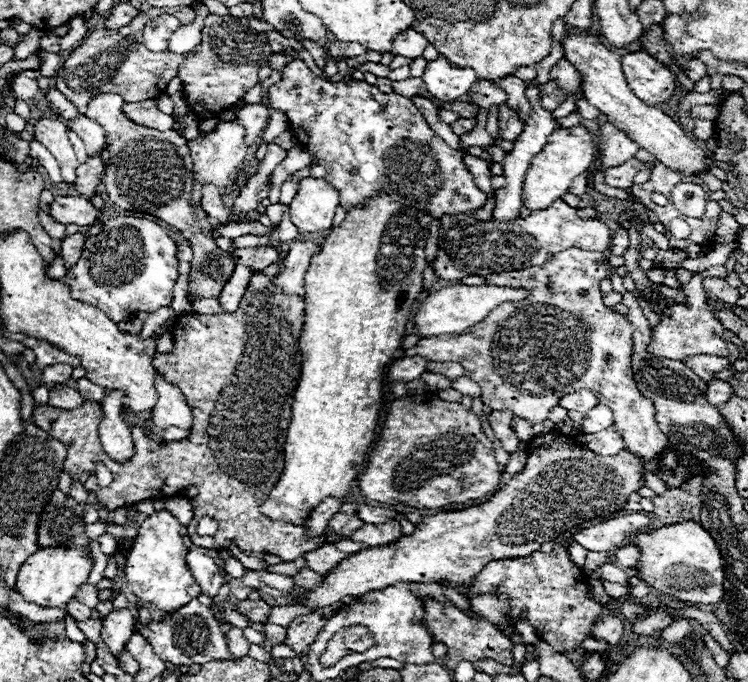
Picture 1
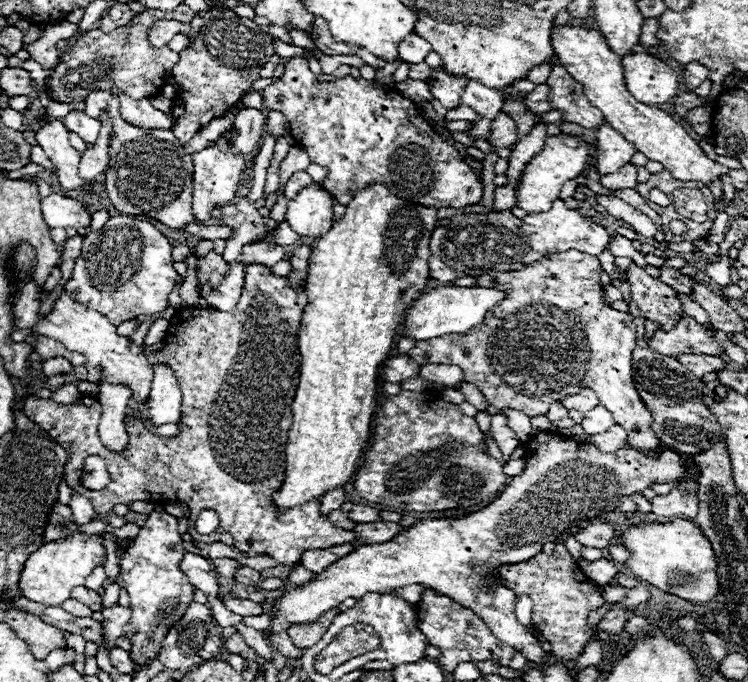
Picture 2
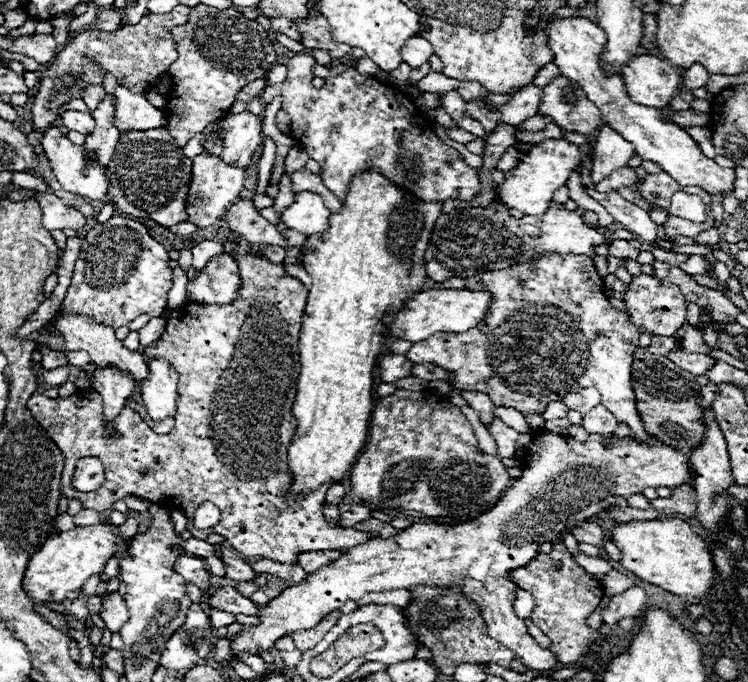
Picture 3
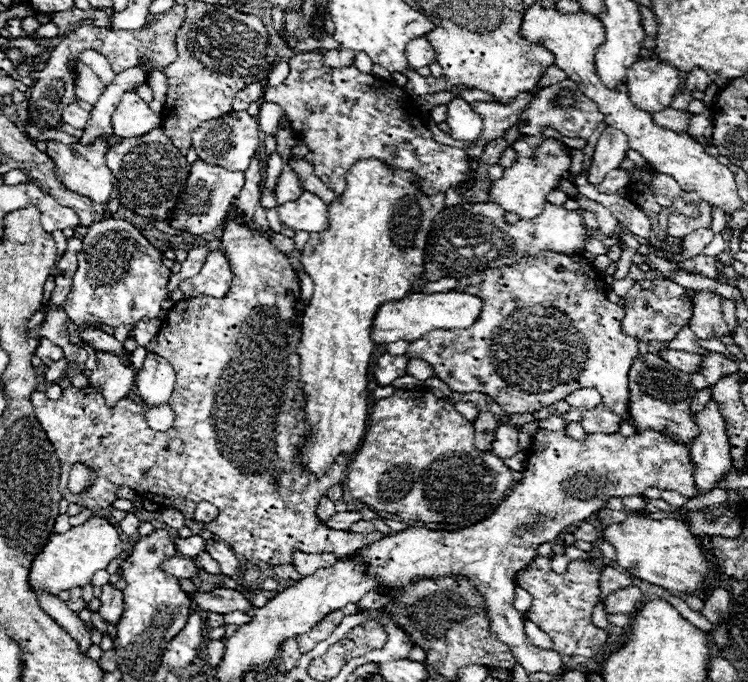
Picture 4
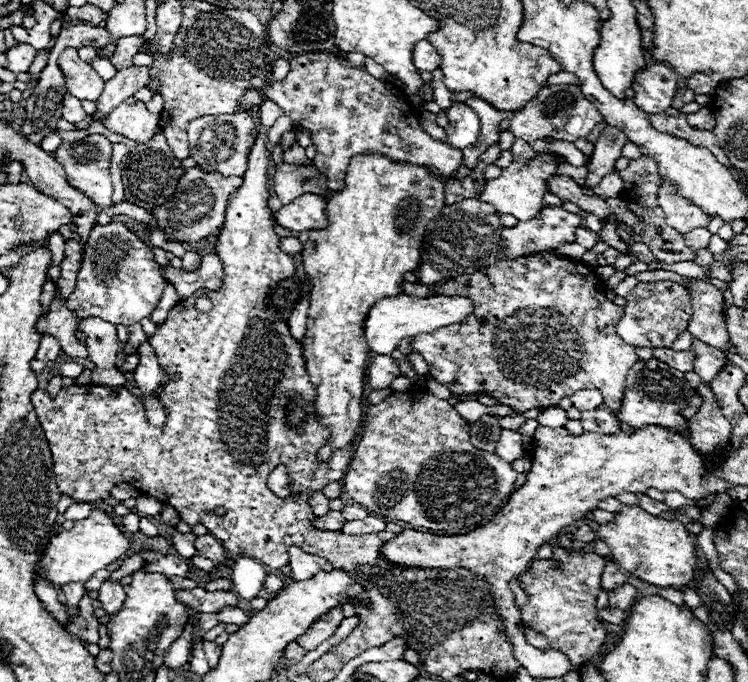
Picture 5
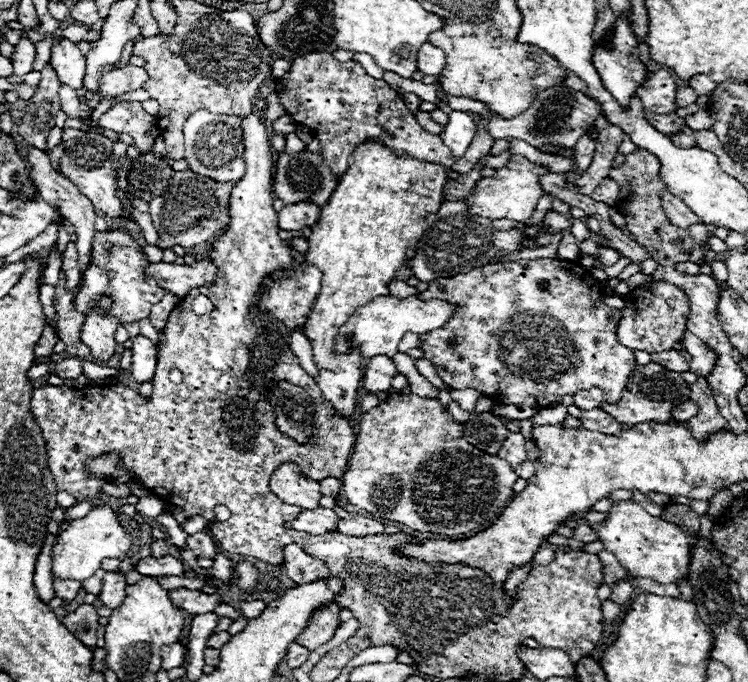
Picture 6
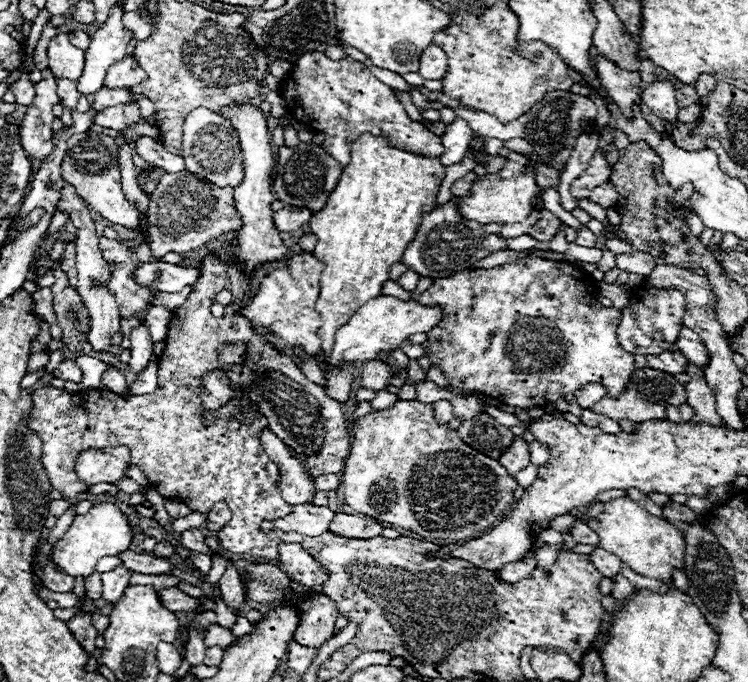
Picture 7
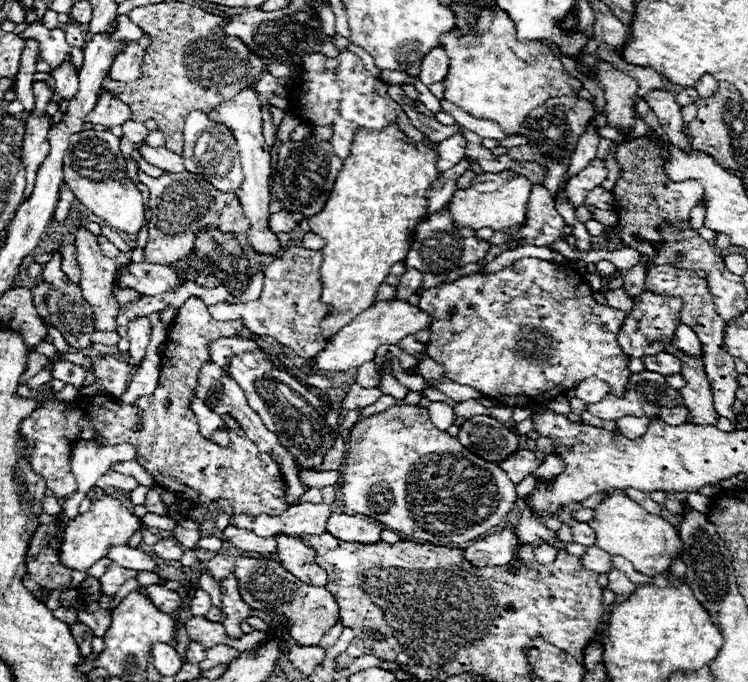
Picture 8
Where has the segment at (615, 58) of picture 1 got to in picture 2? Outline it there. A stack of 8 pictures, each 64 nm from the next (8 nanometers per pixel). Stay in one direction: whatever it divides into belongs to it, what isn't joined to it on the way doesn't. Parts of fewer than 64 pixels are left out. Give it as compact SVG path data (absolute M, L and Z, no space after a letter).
M564 26L564 28L552 28L552 48L560 60L560 64L566 66L566 70L572 74L574 80L582 82L586 98L602 110L606 122L618 130L626 140L634 142L636 150L646 154L650 160L660 162L674 178L678 180L698 180L708 184L714 178L720 178L722 174L728 174L728 168L720 166L718 162L710 160L706 152L688 136L688 132L678 124L672 116L668 116L664 110L656 106L646 106L638 102L626 88L620 56L614 54L604 36L588 26Z

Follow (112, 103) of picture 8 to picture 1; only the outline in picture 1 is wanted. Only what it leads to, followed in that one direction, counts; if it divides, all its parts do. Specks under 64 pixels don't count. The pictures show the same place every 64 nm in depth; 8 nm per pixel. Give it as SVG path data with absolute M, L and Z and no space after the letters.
M144 100L144 102L136 102L136 104L124 104L122 106L126 116L142 126L154 128L154 130L165 131L172 129L175 118L158 110L156 100Z

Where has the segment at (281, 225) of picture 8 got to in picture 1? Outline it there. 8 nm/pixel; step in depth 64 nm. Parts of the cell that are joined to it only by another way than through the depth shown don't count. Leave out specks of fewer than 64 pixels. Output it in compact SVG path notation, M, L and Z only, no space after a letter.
M304 178L296 198L290 202L290 220L300 232L332 228L332 218L340 206L340 196L324 178Z

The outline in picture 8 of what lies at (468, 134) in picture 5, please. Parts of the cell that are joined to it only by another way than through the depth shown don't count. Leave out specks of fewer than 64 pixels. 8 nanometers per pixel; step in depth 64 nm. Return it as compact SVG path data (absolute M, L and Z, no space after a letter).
M462 132L442 140L438 146L438 170L444 172L454 164L458 164L464 158L464 150L466 150L466 138L462 136Z

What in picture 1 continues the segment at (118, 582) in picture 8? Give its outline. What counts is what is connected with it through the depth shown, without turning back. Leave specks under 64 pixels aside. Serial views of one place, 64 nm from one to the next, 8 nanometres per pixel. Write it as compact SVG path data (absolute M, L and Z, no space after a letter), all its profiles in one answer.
M128 608L124 610L114 610L112 614L106 616L102 624L102 640L110 648L114 656L126 650L126 642L134 634L134 616L130 614Z

